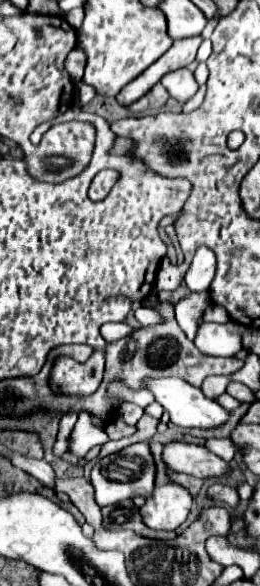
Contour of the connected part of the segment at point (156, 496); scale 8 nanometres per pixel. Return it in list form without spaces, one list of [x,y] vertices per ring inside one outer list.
[[[167,482],[165,486],[155,488],[153,496],[147,498],[141,508],[143,522],[153,530],[175,530],[181,526],[191,510],[193,496],[179,482]]]

